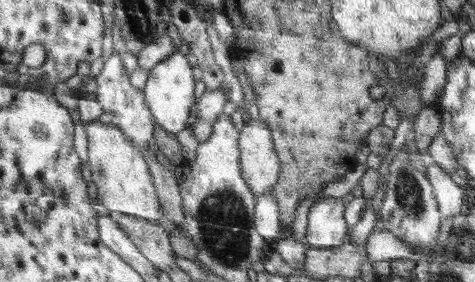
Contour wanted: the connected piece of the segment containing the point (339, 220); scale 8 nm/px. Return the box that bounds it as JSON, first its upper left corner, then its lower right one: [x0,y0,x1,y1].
[306,198,347,249]

